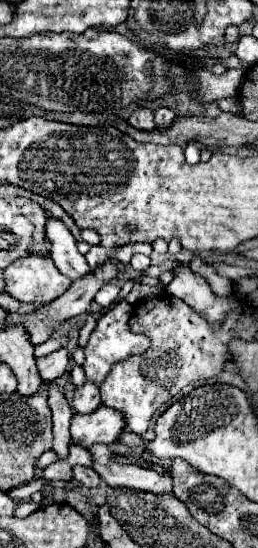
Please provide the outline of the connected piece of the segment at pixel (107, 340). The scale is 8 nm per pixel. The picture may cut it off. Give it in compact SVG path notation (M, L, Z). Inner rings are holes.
M121 301L115 309L111 309L105 317L99 319L99 323L97 323L89 337L87 347L85 347L87 361L83 363L83 369L85 369L87 379L95 381L97 385L103 383L103 379L107 377L107 371L111 369L113 363L117 363L119 359L125 359L125 357L129 357L129 355L143 353L143 351L147 351L147 347L149 347L149 339L147 339L145 335L135 335L135 333L131 333L129 327L127 327L131 309L133 309L131 303Z

